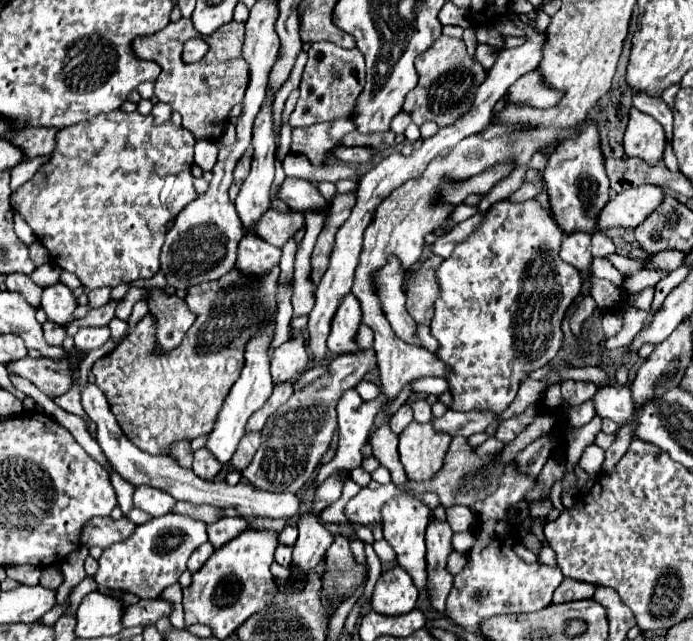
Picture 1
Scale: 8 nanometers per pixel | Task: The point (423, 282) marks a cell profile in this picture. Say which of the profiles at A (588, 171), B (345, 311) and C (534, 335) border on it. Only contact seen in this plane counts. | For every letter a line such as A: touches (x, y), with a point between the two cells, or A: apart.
A: apart
B: apart
C: touches (438, 291)

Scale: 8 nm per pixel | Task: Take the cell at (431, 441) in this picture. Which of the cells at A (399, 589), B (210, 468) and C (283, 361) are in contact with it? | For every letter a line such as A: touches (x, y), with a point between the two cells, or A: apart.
A: apart
B: apart
C: apart

